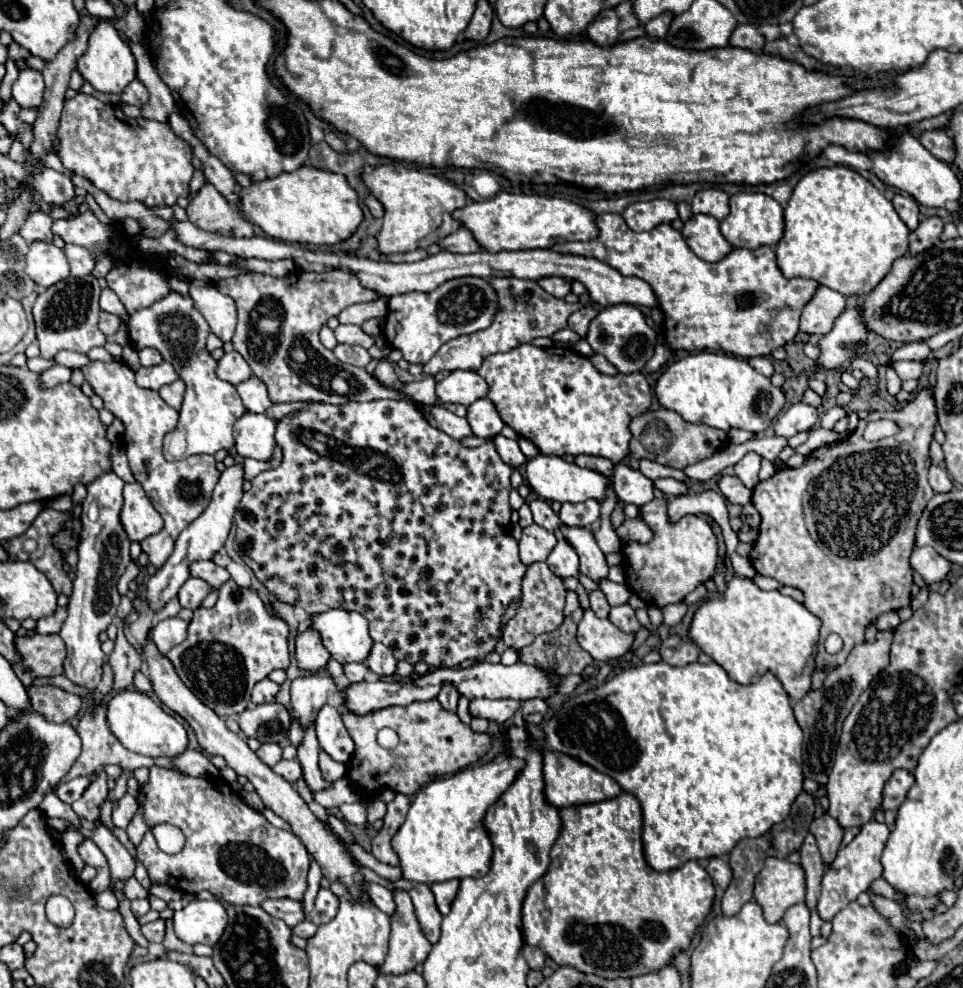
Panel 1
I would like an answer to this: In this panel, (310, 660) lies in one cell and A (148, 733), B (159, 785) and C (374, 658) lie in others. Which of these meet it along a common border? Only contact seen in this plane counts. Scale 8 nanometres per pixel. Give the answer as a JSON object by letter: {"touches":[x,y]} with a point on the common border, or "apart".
{"A":"apart","B":"apart","C":"apart"}

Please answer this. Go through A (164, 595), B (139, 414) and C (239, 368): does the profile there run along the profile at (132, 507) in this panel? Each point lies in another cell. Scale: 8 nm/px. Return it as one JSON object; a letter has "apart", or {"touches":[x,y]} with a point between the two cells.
{"A":"apart","B":{"touches":[154,509]},"C":"apart"}

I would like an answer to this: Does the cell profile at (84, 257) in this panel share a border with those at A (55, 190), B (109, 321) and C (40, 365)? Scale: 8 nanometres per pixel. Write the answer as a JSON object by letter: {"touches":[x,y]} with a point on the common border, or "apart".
{"A":"apart","B":"apart","C":"apart"}

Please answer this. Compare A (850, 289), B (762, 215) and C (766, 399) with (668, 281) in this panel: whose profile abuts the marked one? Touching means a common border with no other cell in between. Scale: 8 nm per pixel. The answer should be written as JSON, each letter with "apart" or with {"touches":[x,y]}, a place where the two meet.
{"A":{"touches":[794,276]},"B":{"touches":[756,248]},"C":{"touches":[717,350]}}

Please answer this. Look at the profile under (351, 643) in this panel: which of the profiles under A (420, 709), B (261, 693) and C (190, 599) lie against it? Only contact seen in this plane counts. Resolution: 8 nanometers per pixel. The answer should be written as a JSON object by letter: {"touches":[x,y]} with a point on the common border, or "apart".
{"A":"apart","B":"apart","C":"apart"}

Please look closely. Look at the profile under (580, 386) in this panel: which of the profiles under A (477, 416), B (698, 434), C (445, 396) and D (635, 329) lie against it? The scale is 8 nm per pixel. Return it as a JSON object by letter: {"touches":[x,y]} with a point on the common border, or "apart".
{"A":{"touches":[496,410]},"B":{"touches":[630,429]},"C":{"touches":[484,381]},"D":{"touches":[629,373]}}

